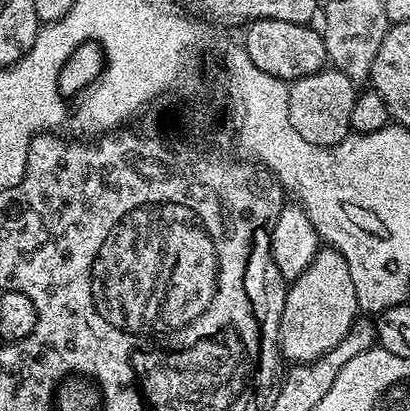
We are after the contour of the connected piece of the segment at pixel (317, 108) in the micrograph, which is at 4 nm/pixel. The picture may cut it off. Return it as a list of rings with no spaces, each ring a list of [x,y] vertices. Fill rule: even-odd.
[[[324,70],[296,80],[289,88],[289,122],[293,122],[293,130],[297,130],[305,142],[313,142],[313,146],[332,148],[342,144],[352,135],[351,115],[356,95],[357,84],[336,70]]]

